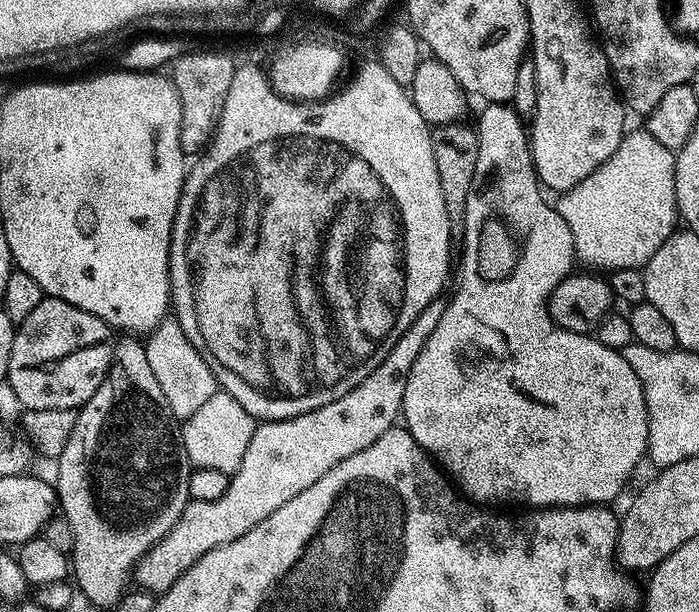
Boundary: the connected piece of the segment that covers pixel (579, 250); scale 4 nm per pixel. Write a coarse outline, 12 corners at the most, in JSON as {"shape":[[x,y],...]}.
{"shape":[[646,130],[558,207],[576,259],[643,269],[678,228],[676,152]]}

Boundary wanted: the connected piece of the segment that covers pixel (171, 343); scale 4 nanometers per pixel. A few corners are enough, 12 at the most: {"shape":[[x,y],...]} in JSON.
{"shape":[[175,317],[144,345],[177,421],[218,391]]}

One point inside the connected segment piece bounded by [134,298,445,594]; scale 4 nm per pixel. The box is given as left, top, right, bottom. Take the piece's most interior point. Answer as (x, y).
(285, 457)

